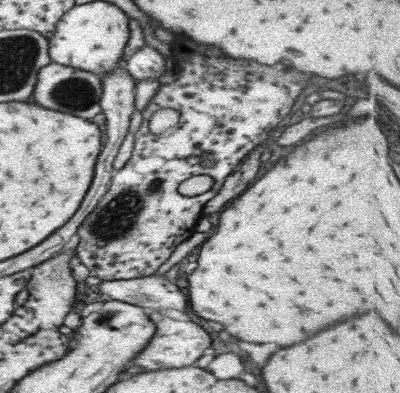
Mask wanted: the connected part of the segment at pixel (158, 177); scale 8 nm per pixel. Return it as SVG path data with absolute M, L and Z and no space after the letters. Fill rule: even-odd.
M172 33L174 36L182 36L178 39L178 45L174 43L172 47L169 47L171 50L170 55L176 56L176 65L177 65L177 76L174 81L171 81L167 84L159 84L156 93L150 98L150 101L146 104L146 107L141 111L141 123L136 132L133 133L134 143L133 148L131 150L131 154L127 162L124 164L122 168L119 170L115 170L112 175L112 181L110 181L110 187L108 187L108 191L100 197L100 201L98 201L98 205L96 205L96 209L92 209L90 211L90 215L86 217L86 221L82 223L82 227L76 230L76 235L78 236L78 245L76 245L76 253L78 259L82 265L86 266L85 275L92 275L92 277L98 277L102 281L114 281L115 279L134 279L137 277L146 277L150 274L153 274L156 269L158 269L159 265L162 265L166 259L168 259L170 253L174 251L174 248L190 237L193 233L195 233L196 221L202 215L204 204L206 204L212 197L216 196L217 193L222 189L222 185L224 185L224 178L228 177L234 172L234 167L236 167L237 163L240 163L246 155L248 155L249 151L252 148L255 148L256 145L260 143L260 141L268 140L268 137L272 135L272 128L276 126L279 121L282 121L284 117L286 117L286 113L290 111L290 107L292 107L292 103L296 101L296 97L298 97L298 93L302 91L302 87L304 87L304 83L306 83L306 79L304 79L304 75L300 75L300 71L306 71L306 69L300 69L300 67L294 67L296 65L296 57L290 57L292 53L288 51L288 55L282 59L282 61L278 61L276 65L262 65L262 63L256 63L256 61L250 61L250 59L228 59L228 57L224 57L222 53L216 53L216 49L204 49L204 45L196 45L196 43L192 43L186 35L176 35L176 33ZM158 109L175 109L179 113L179 120L177 121L177 126L169 133L169 134L160 134L160 135L152 135L149 133L148 129L148 120L150 116ZM203 156L211 156L214 158L214 165L212 167L208 167L208 169L204 169L204 167L200 167L198 163L200 163L200 158ZM196 175L207 175L212 178L212 187L206 191L206 193L202 193L202 195L198 196L182 196L177 193L178 185L192 176Z

